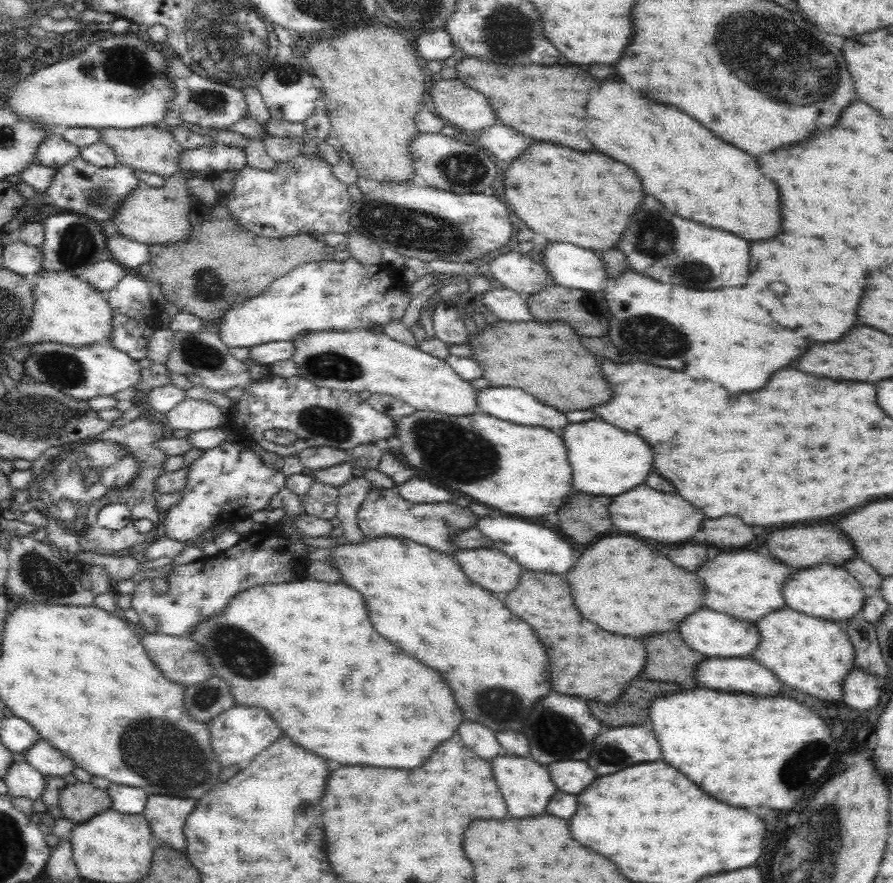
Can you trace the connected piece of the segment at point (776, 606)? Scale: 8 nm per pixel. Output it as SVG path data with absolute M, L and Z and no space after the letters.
M742 550L734 554L718 554L700 564L694 574L704 584L704 608L728 613L731 617L753 623L767 612L780 610L785 606L779 588L783 580L794 571L794 568L771 556L760 556L750 550Z

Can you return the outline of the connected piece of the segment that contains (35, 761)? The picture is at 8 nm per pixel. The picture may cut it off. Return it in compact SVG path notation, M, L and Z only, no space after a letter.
M40 738L23 752L23 756L25 761L42 775L60 777L62 774L71 774L74 769L73 762L67 755Z

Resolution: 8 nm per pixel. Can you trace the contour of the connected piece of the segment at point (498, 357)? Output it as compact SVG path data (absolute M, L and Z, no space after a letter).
M498 319L495 323L486 323L483 329L467 332L466 348L472 351L471 359L481 368L481 377L490 387L516 387L532 395L536 400L556 410L588 410L596 404L608 400L608 384L604 382L596 360L584 350L578 340L578 334L561 320L508 322Z

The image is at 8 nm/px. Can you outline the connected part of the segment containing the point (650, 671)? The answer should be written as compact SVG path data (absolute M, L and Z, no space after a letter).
M658 632L642 636L646 648L646 662L642 672L648 679L658 682L676 682L684 688L694 688L693 668L704 660L703 654L684 646L678 632Z

